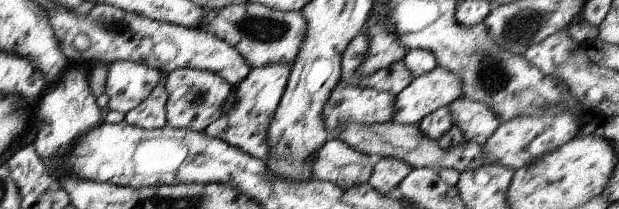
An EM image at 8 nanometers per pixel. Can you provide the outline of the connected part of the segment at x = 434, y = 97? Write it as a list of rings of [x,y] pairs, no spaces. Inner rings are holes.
[[[437,66],[414,80],[395,98],[393,124],[419,124],[423,118],[463,96],[463,82],[449,70]]]

